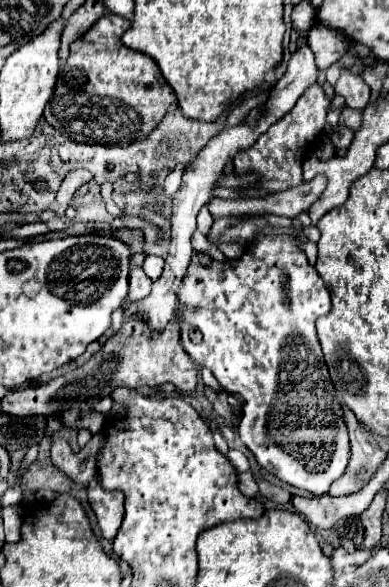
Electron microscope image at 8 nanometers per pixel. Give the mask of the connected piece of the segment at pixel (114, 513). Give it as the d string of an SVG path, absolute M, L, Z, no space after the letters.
M95 476L87 488L87 496L89 496L89 506L97 516L97 526L103 538L113 540L123 520L123 494L103 490L103 486Z

